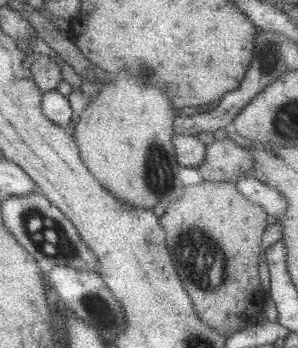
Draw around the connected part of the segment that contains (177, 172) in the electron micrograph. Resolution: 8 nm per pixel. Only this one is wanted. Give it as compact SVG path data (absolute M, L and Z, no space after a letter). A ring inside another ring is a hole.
M119 75L115 79L111 79L111 83L103 84L99 83L99 90L94 97L89 98L89 102L86 105L86 108L83 110L83 113L80 113L78 117L75 118L75 134L74 141L76 142L80 159L82 160L83 165L90 171L90 174L101 184L113 198L119 200L119 202L124 203L125 205L131 205L132 207L141 207L152 209L155 205L166 204L171 201L179 199L183 189L185 187L193 185L193 183L199 184L199 174L196 168L185 168L177 166L177 160L175 160L175 148L171 144L171 139L173 139L173 119L175 119L175 113L173 112L174 108L169 105L169 99L159 93L157 89L153 87L145 87L145 85L137 85L135 81L131 81L129 75Z

